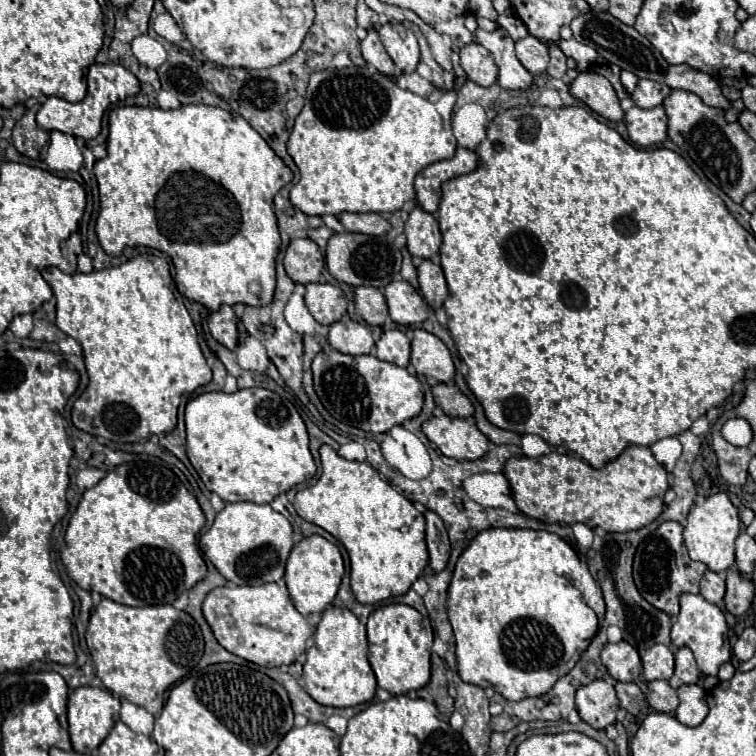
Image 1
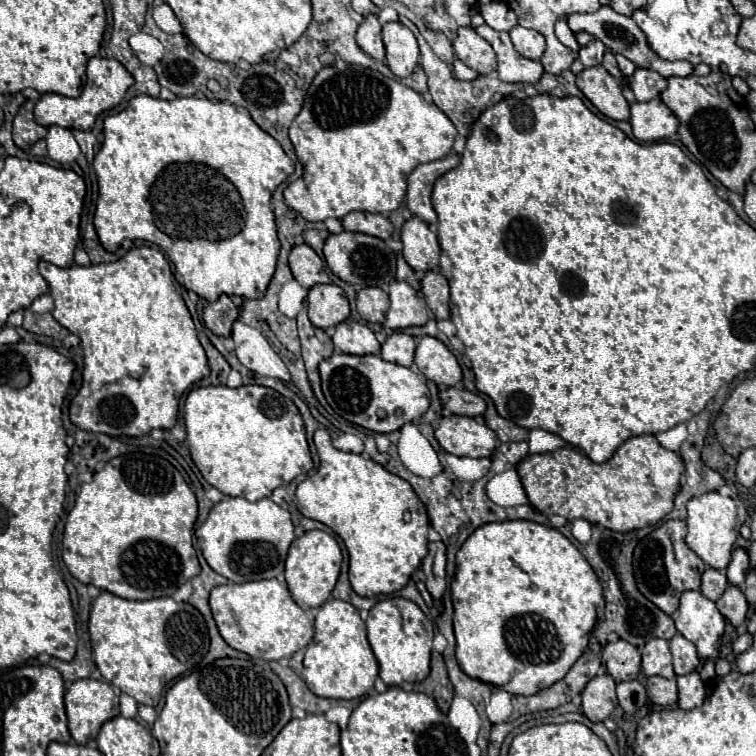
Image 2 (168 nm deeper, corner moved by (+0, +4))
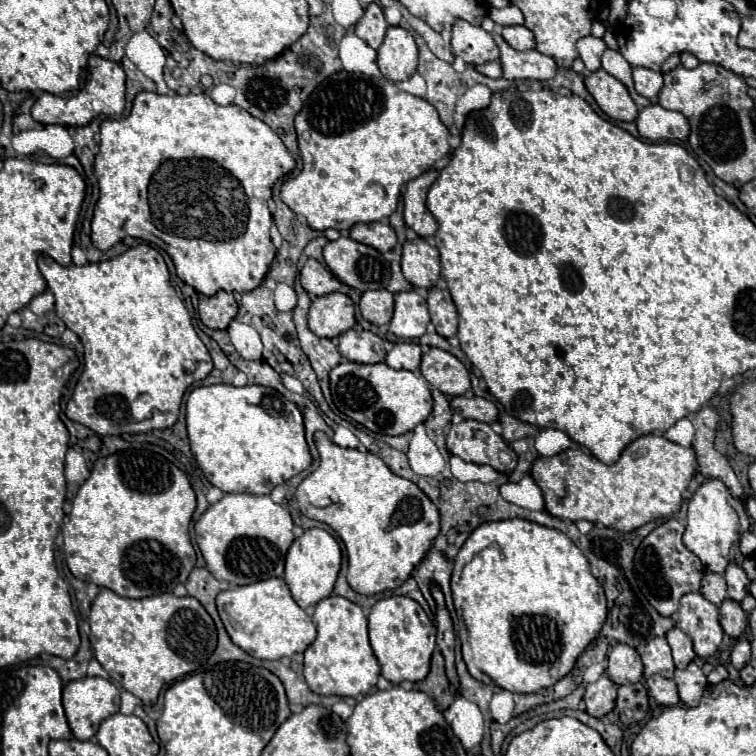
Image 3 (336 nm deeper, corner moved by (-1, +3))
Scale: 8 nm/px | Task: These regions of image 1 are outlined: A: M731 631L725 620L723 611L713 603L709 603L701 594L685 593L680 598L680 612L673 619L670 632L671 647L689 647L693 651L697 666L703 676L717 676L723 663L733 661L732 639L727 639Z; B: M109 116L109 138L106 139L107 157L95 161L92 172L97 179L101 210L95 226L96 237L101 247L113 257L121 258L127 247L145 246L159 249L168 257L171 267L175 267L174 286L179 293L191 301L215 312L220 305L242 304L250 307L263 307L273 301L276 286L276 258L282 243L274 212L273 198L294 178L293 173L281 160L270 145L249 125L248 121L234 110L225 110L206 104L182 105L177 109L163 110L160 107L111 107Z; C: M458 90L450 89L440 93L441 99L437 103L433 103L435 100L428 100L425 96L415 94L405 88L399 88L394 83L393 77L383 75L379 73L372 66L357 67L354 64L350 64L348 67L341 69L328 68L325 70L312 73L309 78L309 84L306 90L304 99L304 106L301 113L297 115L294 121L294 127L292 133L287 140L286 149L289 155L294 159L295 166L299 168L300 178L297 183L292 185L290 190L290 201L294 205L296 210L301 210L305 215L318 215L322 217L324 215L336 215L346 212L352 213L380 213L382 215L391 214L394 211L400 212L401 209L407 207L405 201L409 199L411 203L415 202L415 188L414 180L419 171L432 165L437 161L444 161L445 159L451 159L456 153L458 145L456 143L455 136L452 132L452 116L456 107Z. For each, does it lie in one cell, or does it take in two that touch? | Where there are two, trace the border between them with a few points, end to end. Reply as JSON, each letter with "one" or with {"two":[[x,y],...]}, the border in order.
{"A":"one","B":"one","C":"one"}

